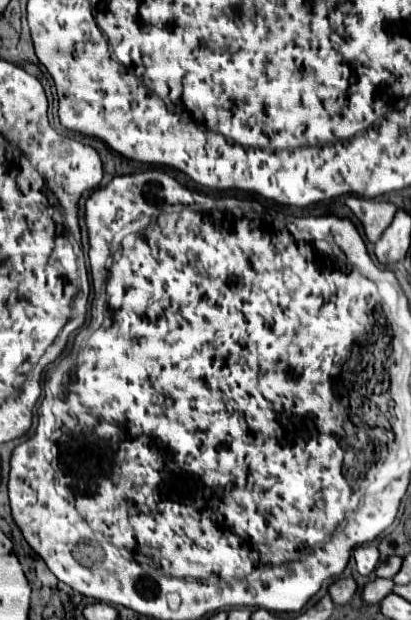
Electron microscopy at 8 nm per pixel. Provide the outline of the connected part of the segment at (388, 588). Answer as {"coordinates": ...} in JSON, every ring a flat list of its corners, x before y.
{"coordinates":[[375,579,375,581,369,581,363,589,363,599,367,603,379,603,385,595,389,595,393,591,395,583,391,579]]}

